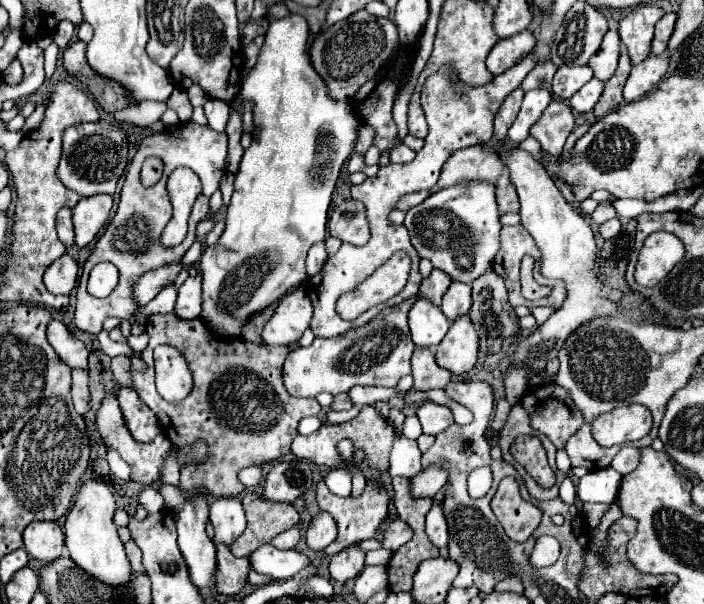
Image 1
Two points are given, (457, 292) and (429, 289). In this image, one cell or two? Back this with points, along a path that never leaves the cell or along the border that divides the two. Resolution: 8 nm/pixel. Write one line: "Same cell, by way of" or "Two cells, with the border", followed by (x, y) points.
Two cells, with the border (441, 306), (444, 293), (446, 293), (448, 287), (450, 287), (450, 285), (453, 283), (453, 280)

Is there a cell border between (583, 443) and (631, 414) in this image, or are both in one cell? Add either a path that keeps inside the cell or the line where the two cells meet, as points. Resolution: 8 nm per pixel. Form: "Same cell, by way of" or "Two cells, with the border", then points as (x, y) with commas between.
Two cells, with the border (588, 423), (589, 426), (591, 426), (593, 438), (600, 445), (603, 445), (604, 447), (611, 447), (614, 445), (621, 446)

